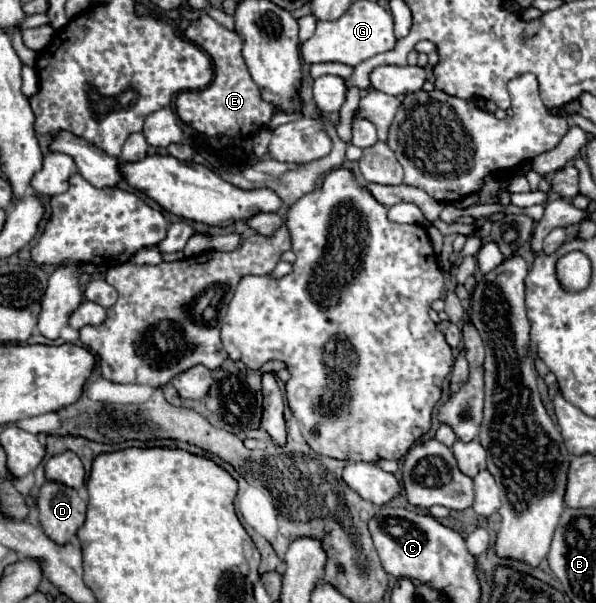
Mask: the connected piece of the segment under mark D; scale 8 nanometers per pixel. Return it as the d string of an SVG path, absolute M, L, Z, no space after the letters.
M46 481L38 493L40 525L56 543L68 543L82 527L86 517L86 501L58 481Z

